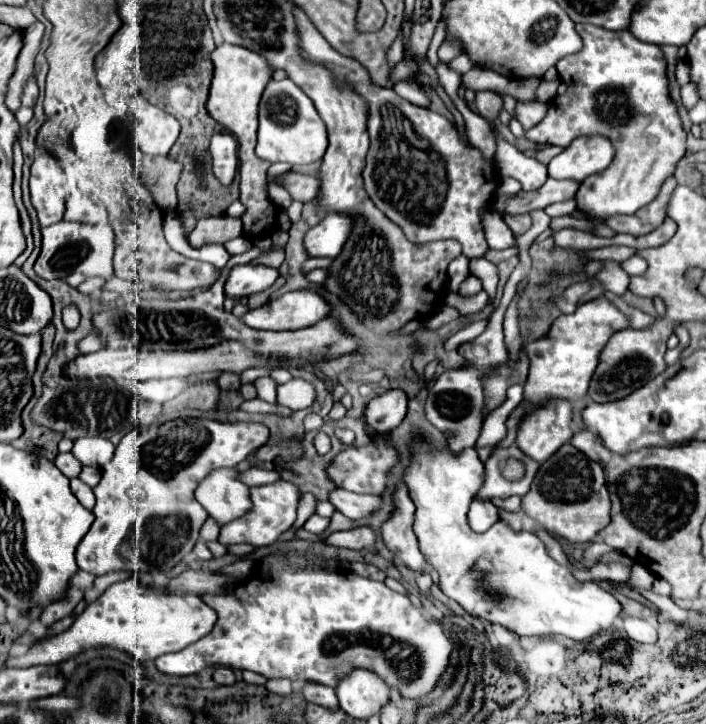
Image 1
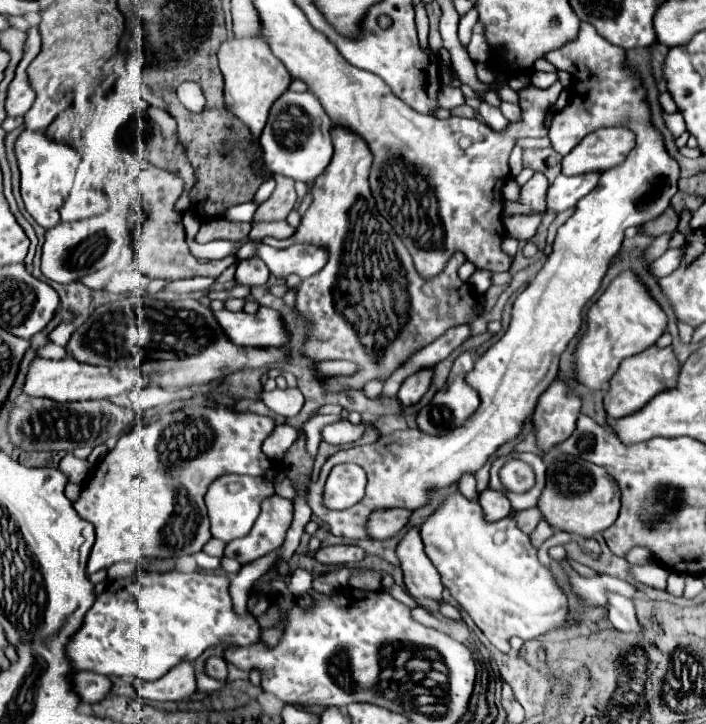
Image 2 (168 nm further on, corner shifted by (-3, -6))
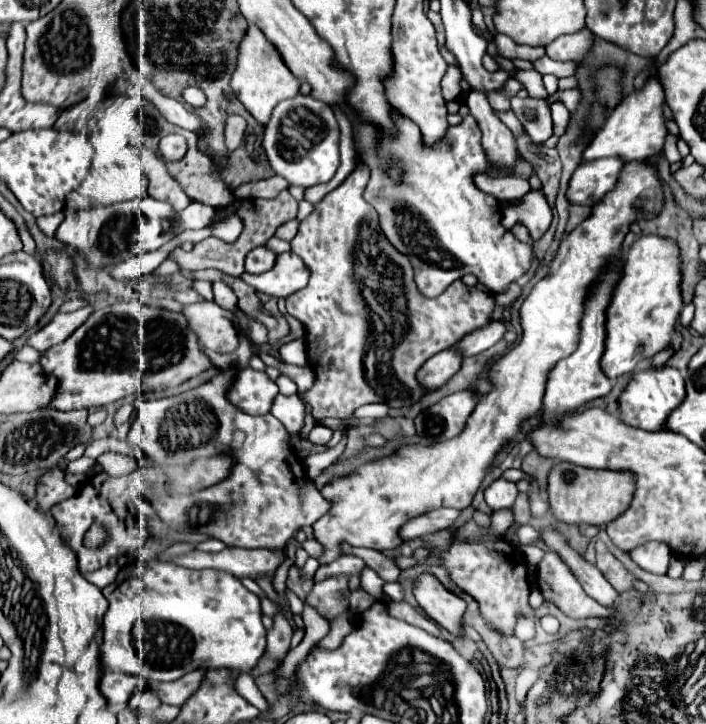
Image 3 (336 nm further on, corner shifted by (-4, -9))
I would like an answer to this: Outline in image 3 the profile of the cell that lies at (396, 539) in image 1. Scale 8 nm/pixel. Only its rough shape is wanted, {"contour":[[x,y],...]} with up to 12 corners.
{"contour":[[433,575],[415,583],[419,607],[447,629],[463,635],[467,603]]}

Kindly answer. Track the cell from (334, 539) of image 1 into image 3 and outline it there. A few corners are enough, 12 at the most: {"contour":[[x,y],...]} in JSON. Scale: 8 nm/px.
{"contour":[[343,555],[331,565],[321,565],[313,581],[337,575],[349,577],[349,590],[360,587],[363,559]]}

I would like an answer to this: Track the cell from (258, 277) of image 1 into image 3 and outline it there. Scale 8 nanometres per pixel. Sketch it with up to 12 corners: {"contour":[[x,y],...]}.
{"contour":[[259,245],[245,259],[247,273],[265,273],[277,255]]}

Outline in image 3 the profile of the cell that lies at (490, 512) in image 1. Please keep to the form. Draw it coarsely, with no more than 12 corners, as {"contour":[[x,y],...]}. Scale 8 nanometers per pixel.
{"contour":[[497,479],[485,489],[493,511],[511,507],[515,483]]}

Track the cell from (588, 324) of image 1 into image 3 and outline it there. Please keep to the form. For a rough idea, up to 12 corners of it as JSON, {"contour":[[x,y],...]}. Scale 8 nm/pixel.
{"contour":[[643,235],[607,309],[609,379],[671,343],[681,251]]}

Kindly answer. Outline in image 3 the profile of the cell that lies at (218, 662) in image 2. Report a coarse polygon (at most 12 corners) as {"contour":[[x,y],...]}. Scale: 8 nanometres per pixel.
{"contour":[[205,671],[159,683],[161,703],[181,707],[201,685]]}

